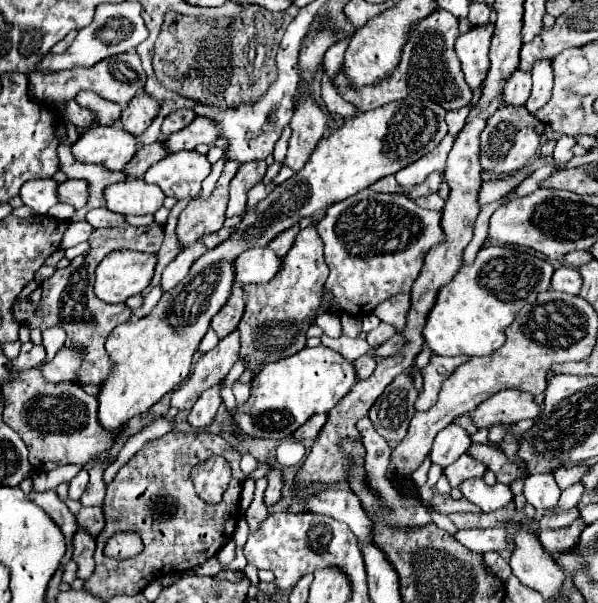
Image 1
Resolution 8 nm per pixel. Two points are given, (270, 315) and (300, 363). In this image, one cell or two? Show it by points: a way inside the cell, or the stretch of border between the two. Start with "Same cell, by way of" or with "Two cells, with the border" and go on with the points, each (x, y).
Two cells, with the border (255, 374), (258, 374), (265, 364), (295, 355), (304, 347), (307, 347)

